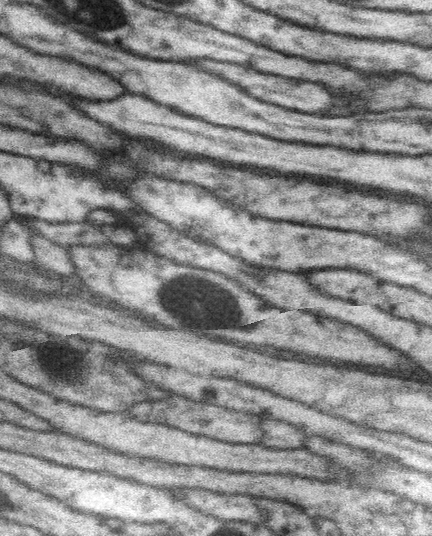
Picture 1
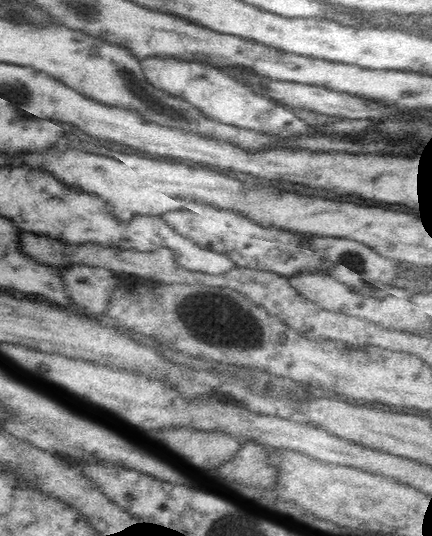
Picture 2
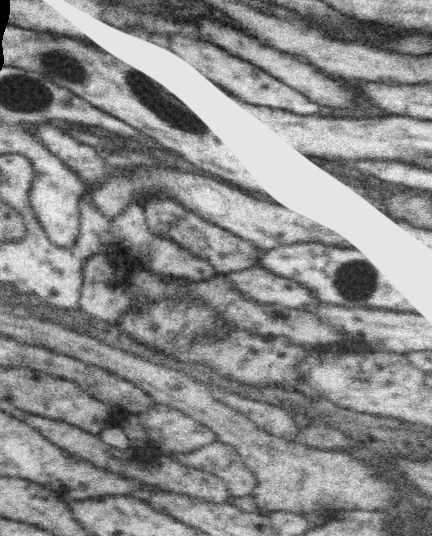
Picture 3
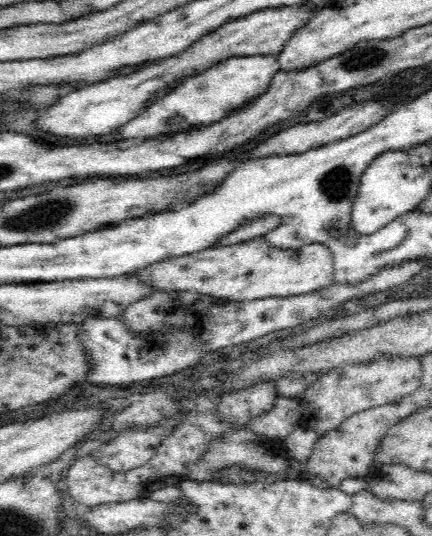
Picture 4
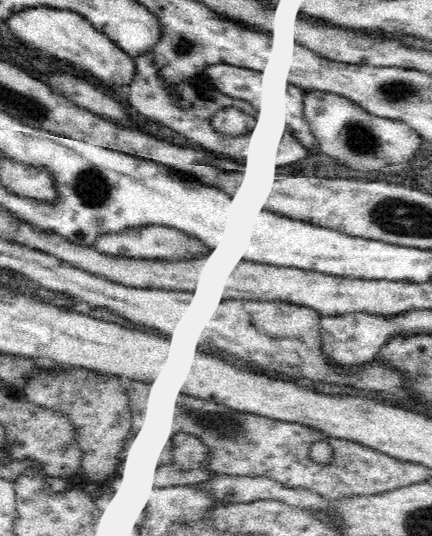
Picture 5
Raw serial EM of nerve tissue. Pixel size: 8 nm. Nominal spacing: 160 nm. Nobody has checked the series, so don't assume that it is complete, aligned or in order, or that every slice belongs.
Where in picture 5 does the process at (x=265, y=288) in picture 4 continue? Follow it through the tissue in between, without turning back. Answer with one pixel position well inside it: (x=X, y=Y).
(x=150, y=242)

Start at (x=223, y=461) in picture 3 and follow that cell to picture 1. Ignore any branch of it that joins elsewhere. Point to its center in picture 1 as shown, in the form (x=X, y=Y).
(x=279, y=436)

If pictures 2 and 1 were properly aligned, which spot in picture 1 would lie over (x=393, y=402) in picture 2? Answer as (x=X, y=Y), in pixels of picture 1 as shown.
(x=398, y=379)

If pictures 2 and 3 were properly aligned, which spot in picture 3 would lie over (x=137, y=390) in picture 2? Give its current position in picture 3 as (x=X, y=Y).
(x=123, y=383)

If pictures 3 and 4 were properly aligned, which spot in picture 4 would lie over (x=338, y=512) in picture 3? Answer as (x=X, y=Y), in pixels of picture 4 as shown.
(x=82, y=495)

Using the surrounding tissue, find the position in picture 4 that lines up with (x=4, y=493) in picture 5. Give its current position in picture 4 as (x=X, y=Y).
(x=419, y=499)

